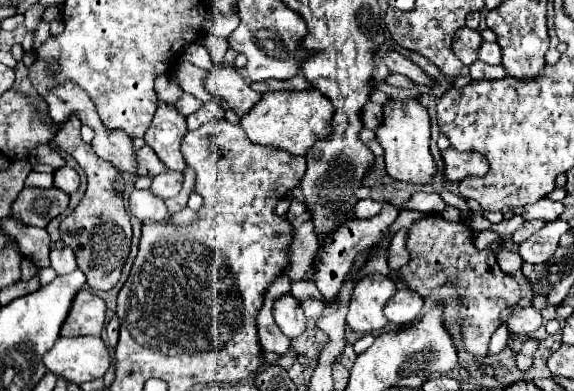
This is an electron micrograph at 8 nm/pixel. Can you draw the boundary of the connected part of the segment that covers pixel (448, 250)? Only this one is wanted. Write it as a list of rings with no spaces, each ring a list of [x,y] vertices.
[[[427,214],[421,220],[413,222],[407,228],[407,250],[411,254],[409,264],[405,264],[397,276],[407,284],[407,288],[415,290],[417,294],[421,294],[423,298],[429,296],[429,292],[437,286],[443,284],[455,284],[459,288],[459,300],[463,310],[459,312],[459,324],[461,324],[461,336],[463,336],[463,346],[469,354],[473,354],[477,360],[487,356],[487,348],[489,348],[489,338],[491,334],[501,326],[501,310],[507,306],[513,306],[521,300],[521,288],[512,276],[507,276],[501,272],[495,256],[491,252],[485,250],[477,250],[473,244],[475,236],[473,230],[469,226],[465,226],[463,222],[447,222],[441,214]]]

